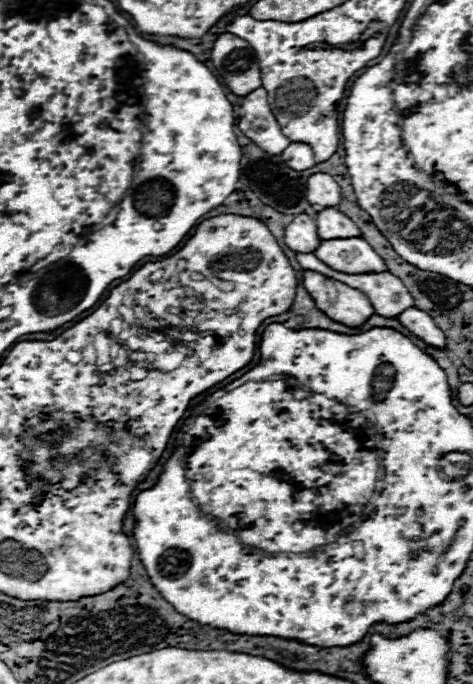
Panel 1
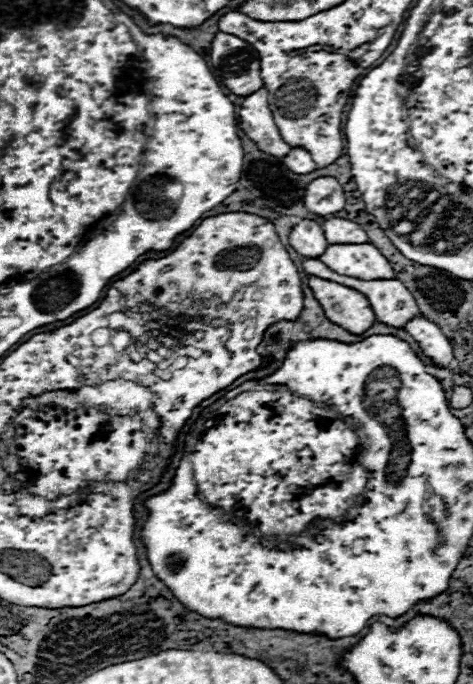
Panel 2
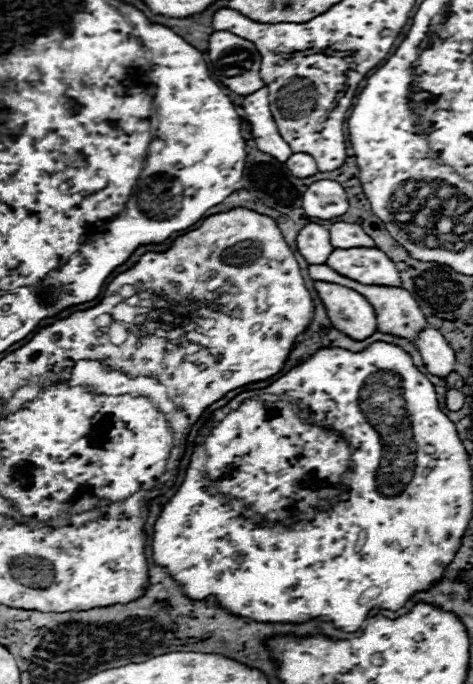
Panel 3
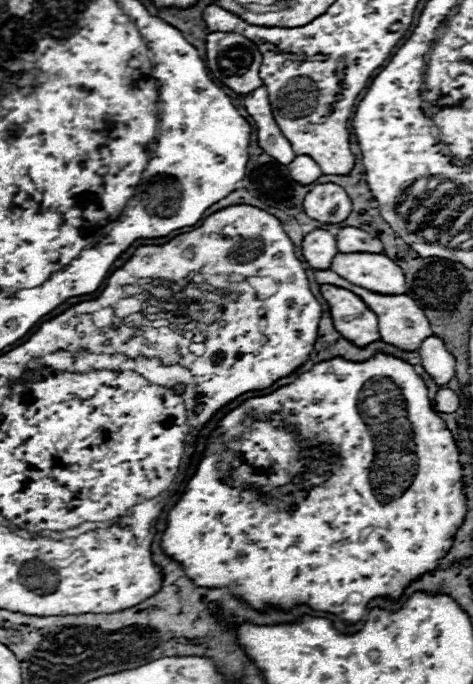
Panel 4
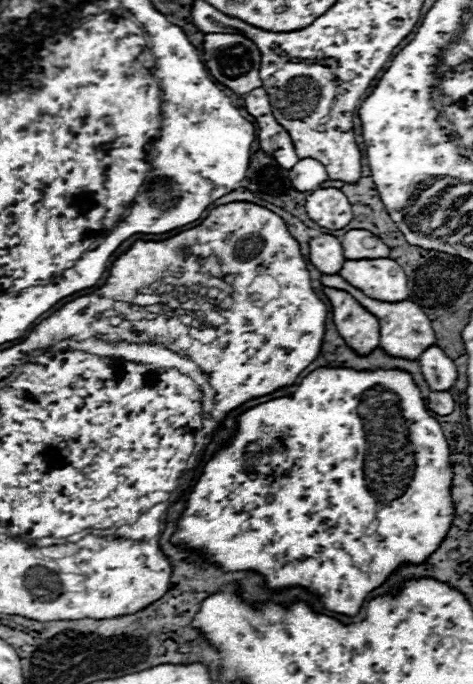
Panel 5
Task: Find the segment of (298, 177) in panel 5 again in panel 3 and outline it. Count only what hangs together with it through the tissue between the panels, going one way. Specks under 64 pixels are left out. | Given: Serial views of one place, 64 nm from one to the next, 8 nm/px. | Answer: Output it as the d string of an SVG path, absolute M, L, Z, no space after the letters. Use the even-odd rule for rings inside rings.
M294 152L294 154L290 156L290 160L286 160L284 164L286 164L286 166L290 168L290 172L294 172L294 176L298 176L298 178L308 178L308 176L314 176L314 174L318 172L318 166L316 166L314 158L312 158L310 154L306 154L306 152Z

